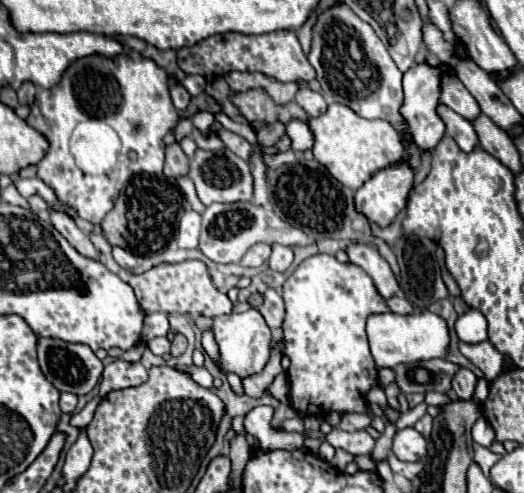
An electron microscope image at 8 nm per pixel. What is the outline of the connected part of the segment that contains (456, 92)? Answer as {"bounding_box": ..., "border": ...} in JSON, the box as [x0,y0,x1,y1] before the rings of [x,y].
{"bounding_box":[439,73,481,121],"border":[[[451,73],[441,75],[439,101],[445,103],[447,107],[451,107],[453,111],[457,111],[459,115],[463,115],[469,121],[473,121],[481,111],[477,101],[471,97],[471,93],[467,93],[467,89],[463,89],[463,83]]]}

